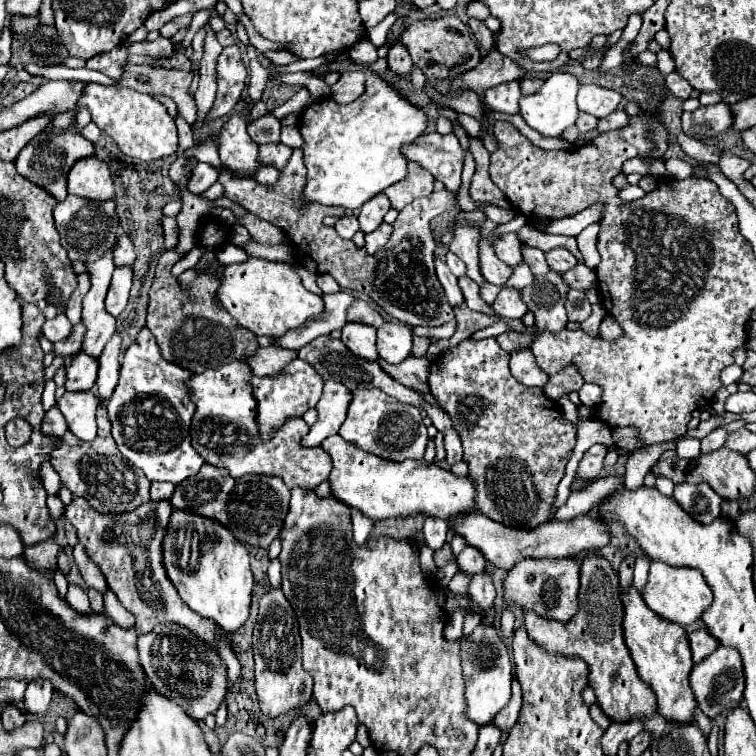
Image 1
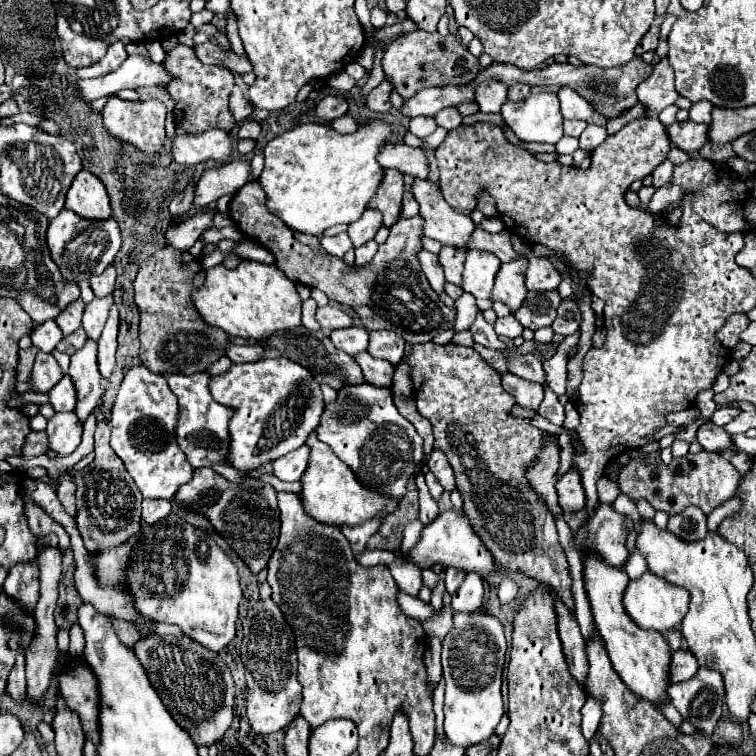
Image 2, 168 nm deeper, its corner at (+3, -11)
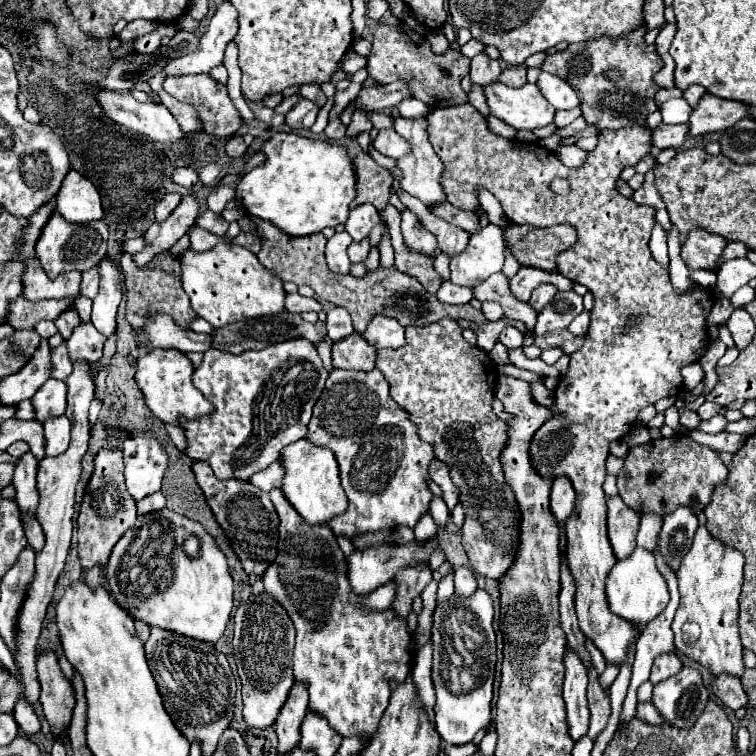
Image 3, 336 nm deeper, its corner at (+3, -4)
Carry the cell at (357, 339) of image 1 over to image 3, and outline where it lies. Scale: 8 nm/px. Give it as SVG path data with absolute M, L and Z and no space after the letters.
M334 308L334 310L328 312L328 316L326 316L326 328L328 328L328 338L332 342L342 340L344 336L350 336L352 332L356 332L352 328L350 314L344 308Z

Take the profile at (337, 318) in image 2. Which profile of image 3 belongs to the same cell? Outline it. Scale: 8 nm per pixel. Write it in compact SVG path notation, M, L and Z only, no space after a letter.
M300 294L286 296L286 310L288 312L322 312L322 304L316 298L304 298Z

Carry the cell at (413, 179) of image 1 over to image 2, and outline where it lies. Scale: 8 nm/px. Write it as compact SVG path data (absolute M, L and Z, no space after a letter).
M384 169L380 187L372 201L368 201L370 209L378 209L384 215L384 227L394 225L402 207L402 193L404 193L402 173L396 169Z

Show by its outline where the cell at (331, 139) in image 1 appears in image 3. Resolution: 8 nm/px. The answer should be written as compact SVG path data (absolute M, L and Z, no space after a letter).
M276 132L262 144L260 152L266 156L266 160L250 170L236 186L236 198L250 214L274 222L282 232L290 236L308 236L314 232L322 232L326 226L336 228L338 224L346 222L350 214L350 202L356 198L354 158L350 156L346 146L312 140L296 132Z

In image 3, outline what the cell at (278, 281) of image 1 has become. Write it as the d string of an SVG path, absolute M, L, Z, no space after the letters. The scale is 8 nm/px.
M228 242L216 244L210 252L192 252L186 250L180 254L182 260L182 286L192 302L192 310L208 320L214 328L222 328L224 324L234 324L240 320L264 316L264 314L280 314L284 312L284 282L268 272L256 254L242 246L232 246Z

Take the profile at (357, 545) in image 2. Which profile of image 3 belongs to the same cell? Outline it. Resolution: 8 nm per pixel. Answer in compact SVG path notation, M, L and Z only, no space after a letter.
M334 370L314 406L314 416L308 424L308 440L332 448L340 466L342 486L348 494L346 514L330 520L334 534L378 532L400 524L414 526L428 510L432 492L426 480L434 448L420 440L418 428L392 400L388 382L380 370Z

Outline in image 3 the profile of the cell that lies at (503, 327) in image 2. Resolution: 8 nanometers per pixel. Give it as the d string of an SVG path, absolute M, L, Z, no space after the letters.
M506 326L504 332L500 334L498 338L506 348L518 348L522 346L522 340L524 340L524 334L516 328L516 326Z

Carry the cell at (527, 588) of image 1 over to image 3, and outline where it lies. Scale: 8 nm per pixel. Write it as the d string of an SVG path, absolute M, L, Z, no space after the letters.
M566 650L564 656L564 666L566 666L566 678L564 678L564 702L568 708L568 728L570 736L578 740L580 736L586 734L588 730L588 720L590 720L590 710L588 710L588 700L586 700L586 686L588 686L588 668L584 668L584 662L576 652Z

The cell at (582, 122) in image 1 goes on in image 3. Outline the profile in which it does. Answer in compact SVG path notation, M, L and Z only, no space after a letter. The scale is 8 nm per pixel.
M572 108L572 110L558 110L556 112L556 126L558 128L564 128L564 126L568 126L570 122L574 122L578 116L580 116L582 112L580 112L580 108Z

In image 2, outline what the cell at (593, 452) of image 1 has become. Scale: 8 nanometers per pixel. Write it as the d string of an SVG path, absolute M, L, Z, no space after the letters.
M570 469L568 473L564 473L558 479L556 489L558 489L558 503L564 513L580 511L586 505L584 489L580 487L580 475L576 475L576 471Z

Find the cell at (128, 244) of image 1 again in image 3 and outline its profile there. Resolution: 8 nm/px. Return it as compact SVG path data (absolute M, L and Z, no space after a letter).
M92 268L92 270L84 272L82 274L82 290L80 290L80 294L88 296L88 298L94 298L96 292L98 292L98 284L100 284L98 268Z

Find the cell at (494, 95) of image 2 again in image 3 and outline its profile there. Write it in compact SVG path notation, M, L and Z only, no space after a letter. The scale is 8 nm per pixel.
M484 52L478 54L476 58L472 58L472 64L470 64L470 80L472 80L472 84L478 84L478 86L492 84L492 82L498 80L500 72L502 72L500 62L490 60Z

